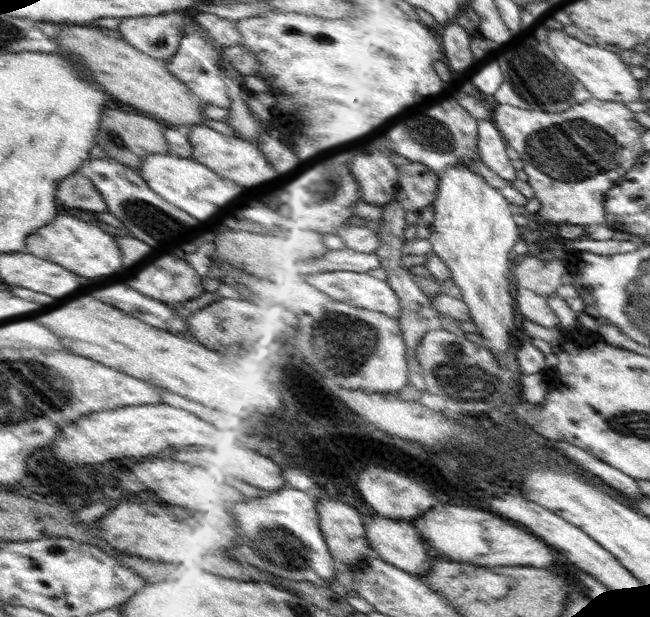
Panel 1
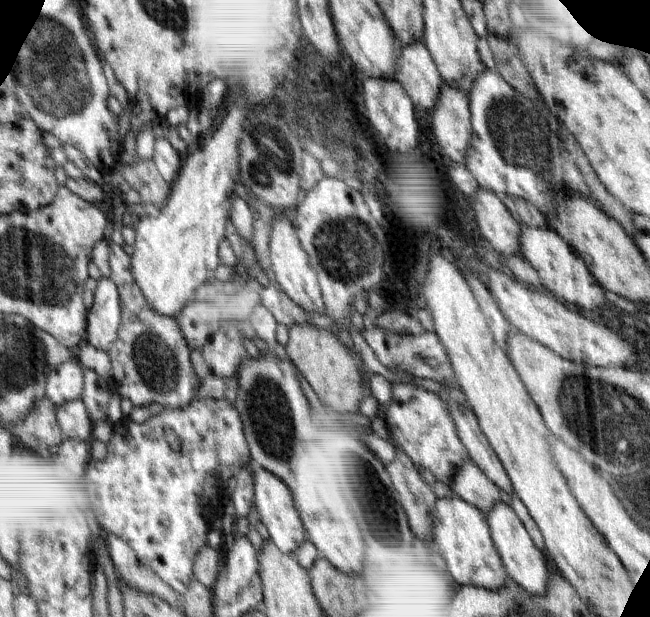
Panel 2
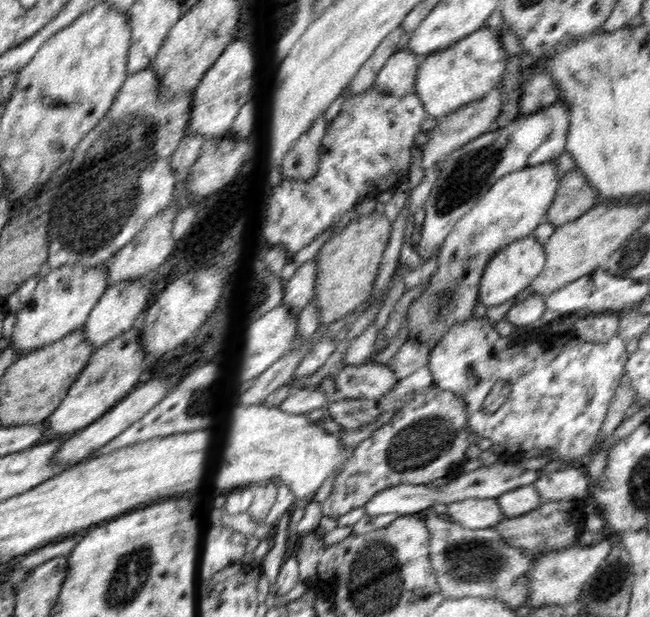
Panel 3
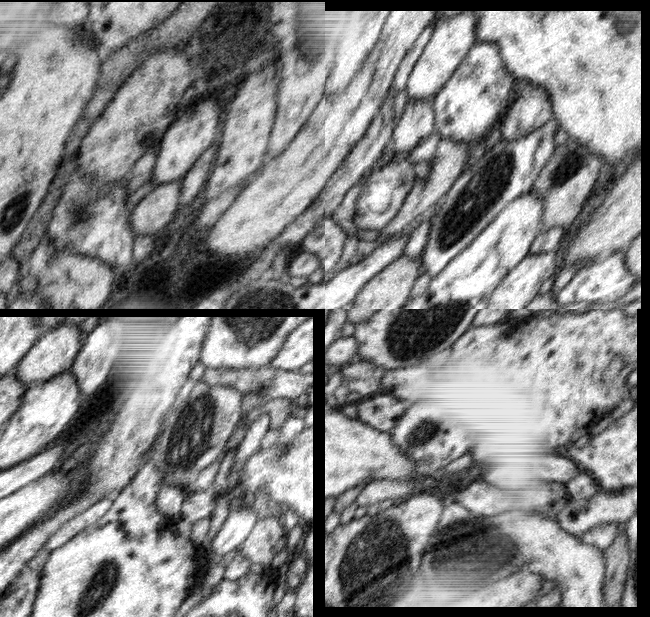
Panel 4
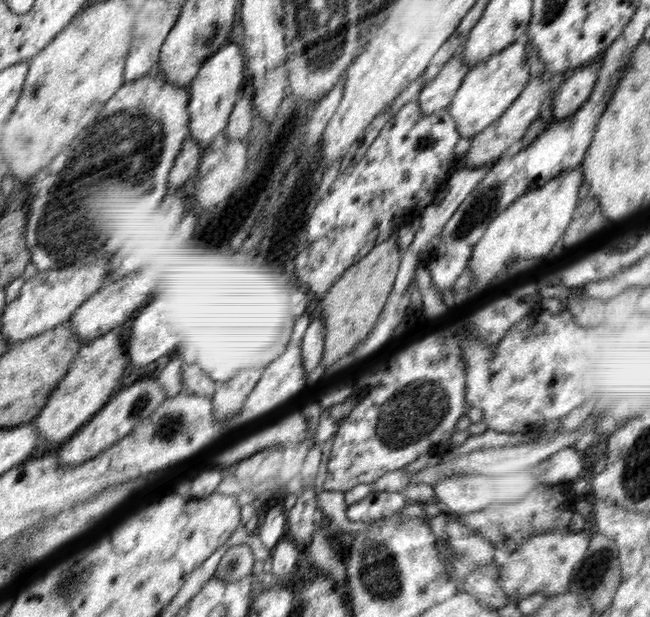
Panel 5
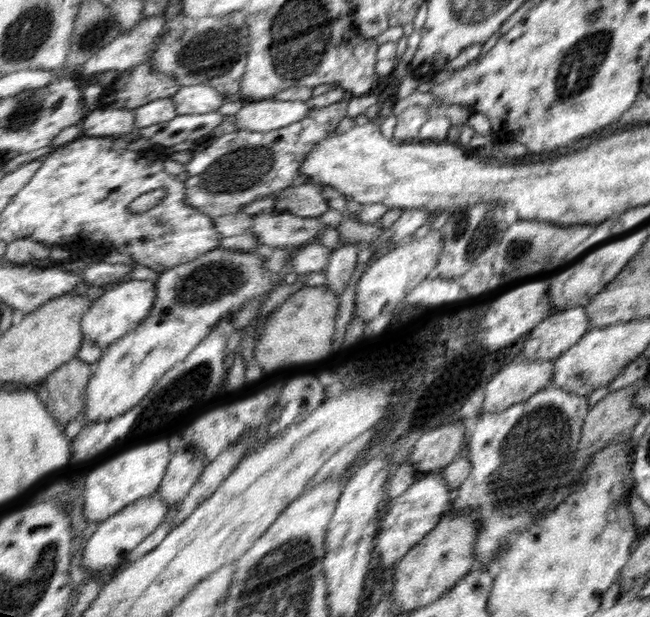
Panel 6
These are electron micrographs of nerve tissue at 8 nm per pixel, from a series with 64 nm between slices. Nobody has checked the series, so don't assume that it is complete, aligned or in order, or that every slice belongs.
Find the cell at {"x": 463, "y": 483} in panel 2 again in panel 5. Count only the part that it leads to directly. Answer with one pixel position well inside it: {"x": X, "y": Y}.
{"x": 436, "y": 97}

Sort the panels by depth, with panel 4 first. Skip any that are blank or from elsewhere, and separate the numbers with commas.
4, 1, 2, 6, 3, 5

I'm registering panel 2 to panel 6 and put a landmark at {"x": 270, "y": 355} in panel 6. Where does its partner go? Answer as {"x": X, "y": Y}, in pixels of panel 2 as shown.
{"x": 345, "y": 392}

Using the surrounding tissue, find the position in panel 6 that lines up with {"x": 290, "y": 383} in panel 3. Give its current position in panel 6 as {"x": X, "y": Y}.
{"x": 372, "y": 233}

